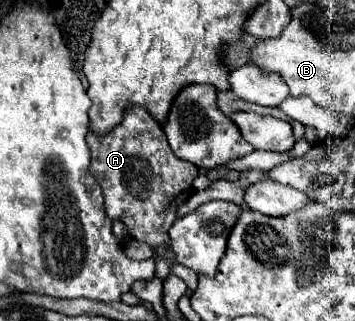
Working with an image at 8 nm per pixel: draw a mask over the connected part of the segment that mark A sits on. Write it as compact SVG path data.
M131 107L123 123L119 123L105 137L89 133L87 145L91 149L91 175L103 187L107 217L113 221L121 221L133 239L143 241L151 247L167 247L169 245L167 231L177 219L177 207L183 205L193 195L193 179L199 175L199 169L173 155L165 139L163 127L143 107Z

